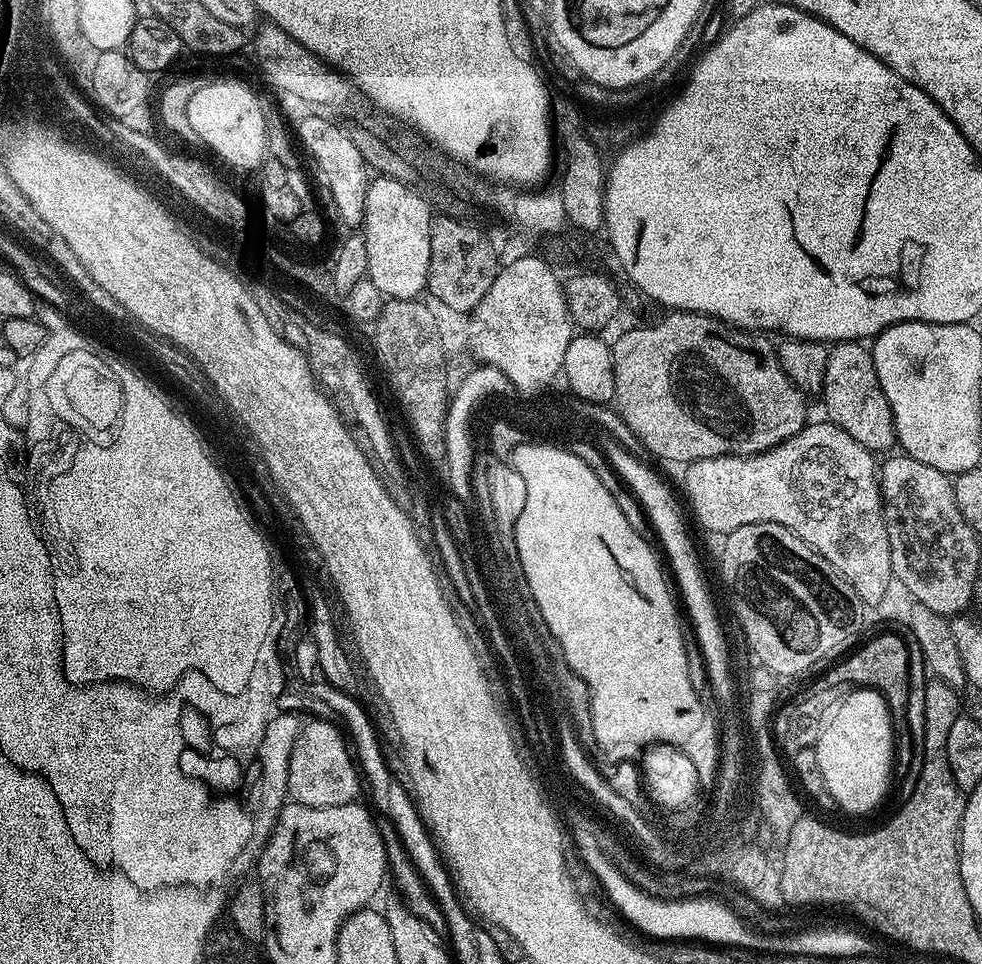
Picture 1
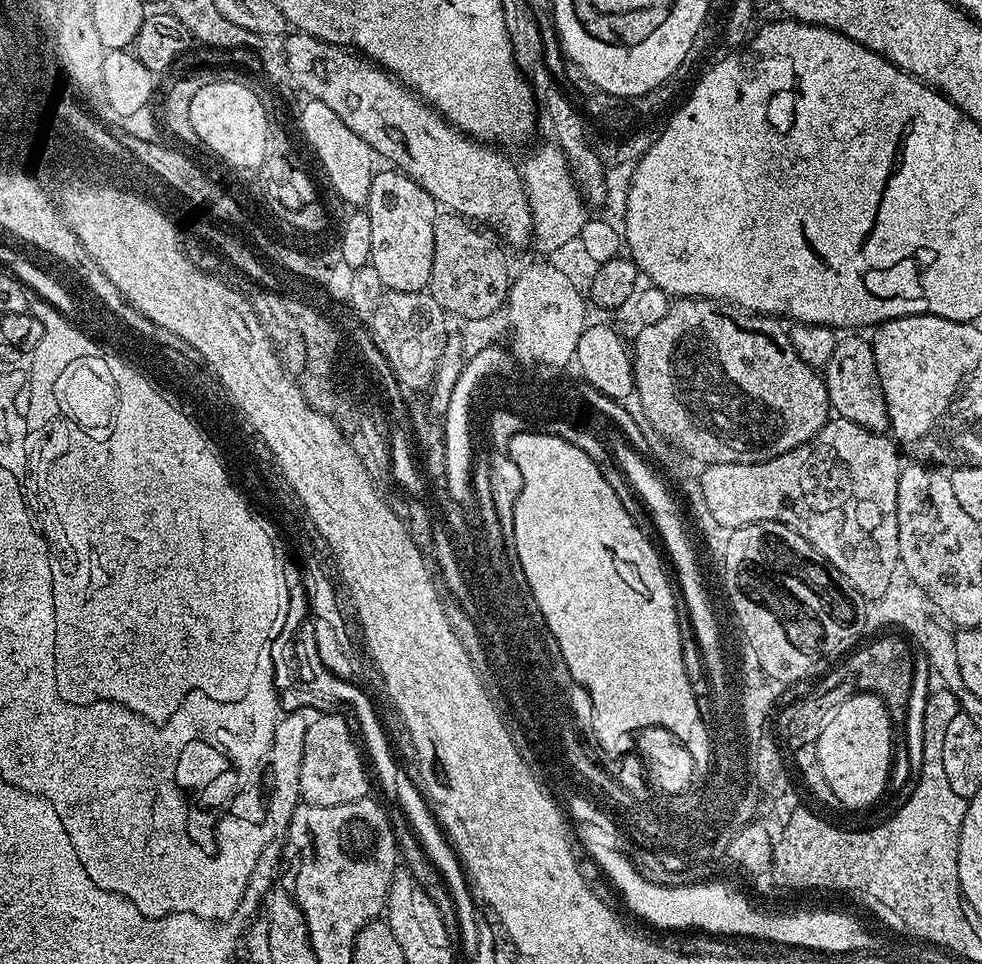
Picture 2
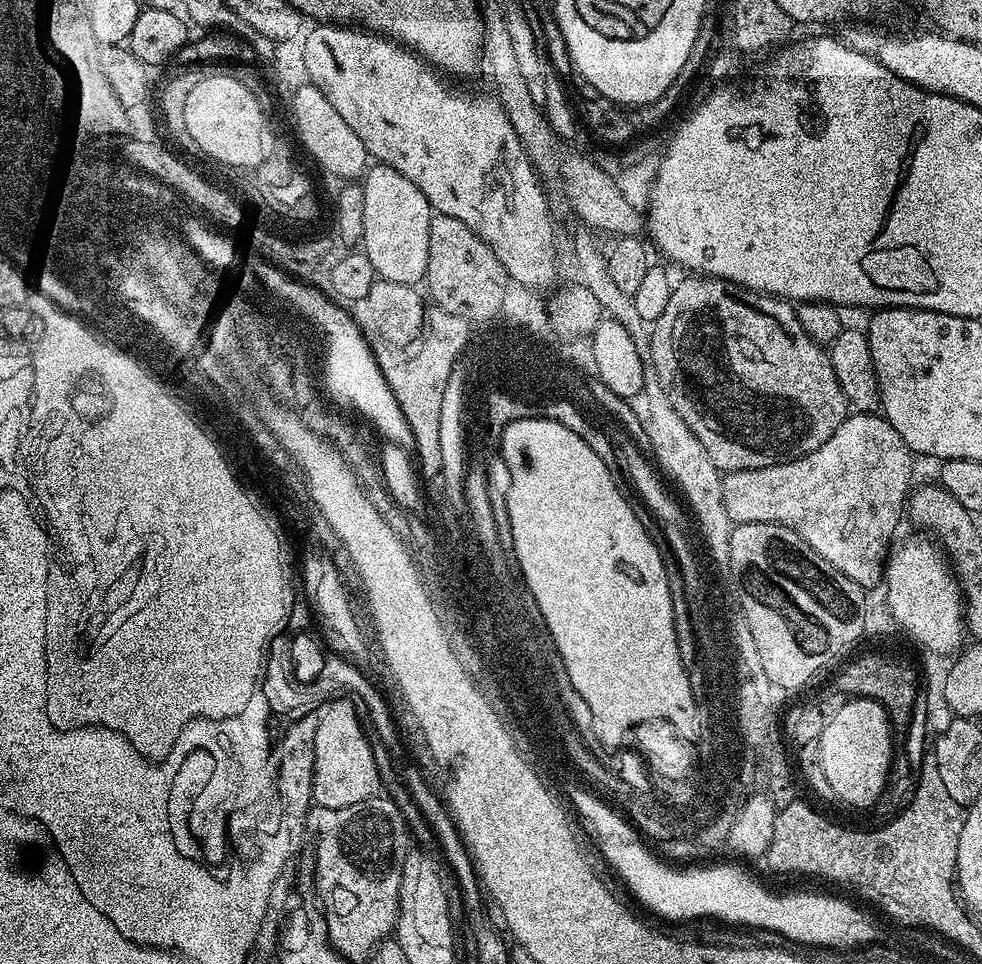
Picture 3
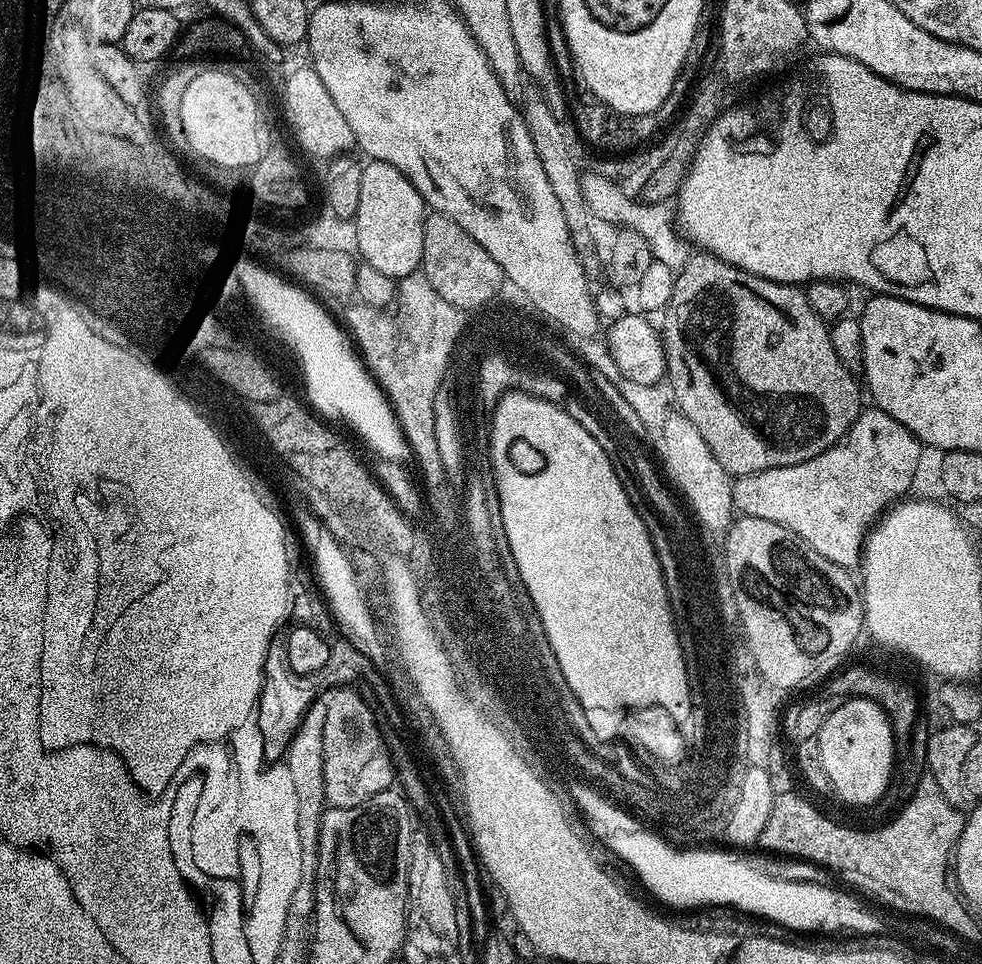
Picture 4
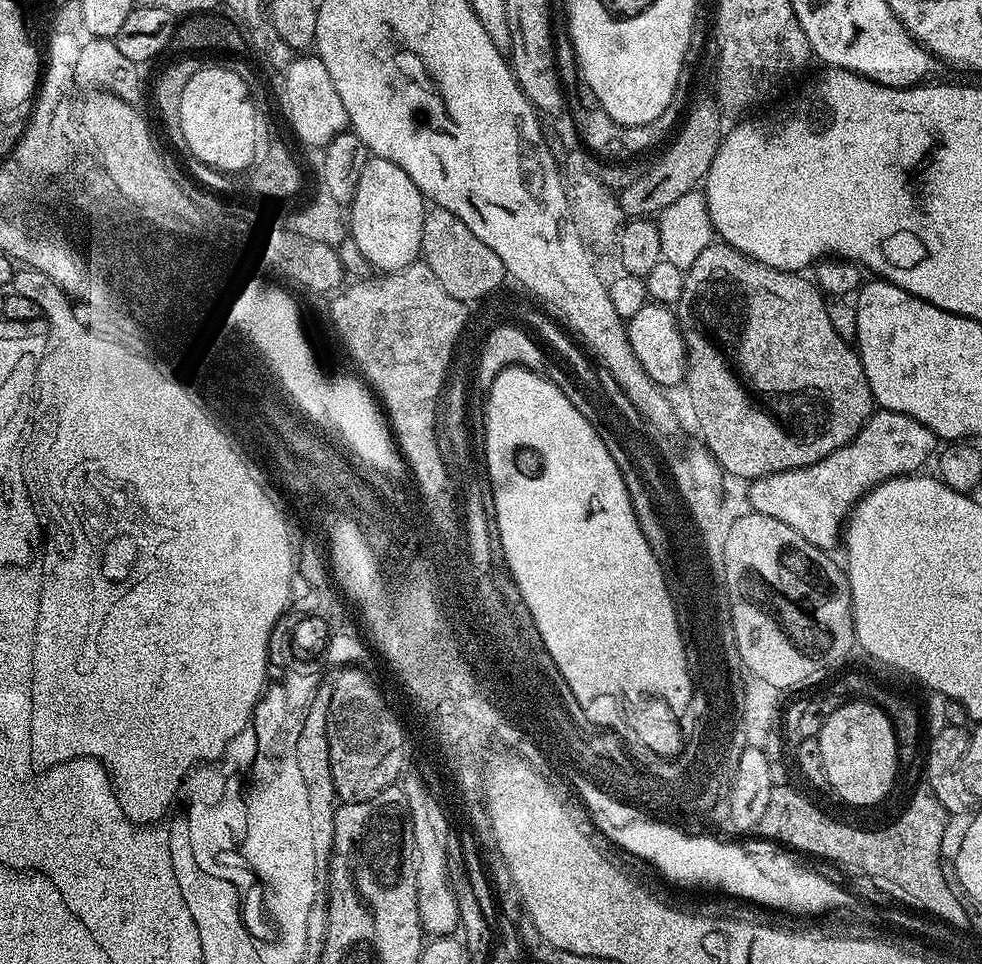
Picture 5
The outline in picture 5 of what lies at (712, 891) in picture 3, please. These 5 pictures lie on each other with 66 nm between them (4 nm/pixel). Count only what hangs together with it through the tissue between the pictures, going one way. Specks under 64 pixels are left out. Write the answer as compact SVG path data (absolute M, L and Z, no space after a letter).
M654 818L650 824L632 824L632 828L622 828L621 832L616 832L612 844L622 842L621 853L629 853L653 864L672 884L693 884L696 888L704 886L708 890L726 888L729 897L737 896L740 900L749 900L764 908L777 908L780 912L812 916L831 908L839 910L849 903L846 889L827 880L822 873L799 864L791 851L775 843L763 838L748 838L744 840L745 844L731 844L731 839L715 840L714 837L712 834L693 834L680 826L676 830L663 828Z

